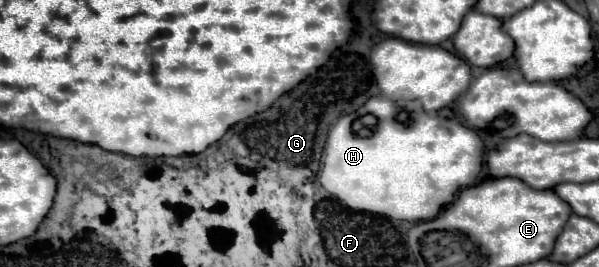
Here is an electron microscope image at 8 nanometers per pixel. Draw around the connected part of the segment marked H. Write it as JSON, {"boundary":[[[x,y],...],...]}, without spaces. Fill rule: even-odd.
{"boundary":[[[372,96],[360,110],[342,116],[330,128],[318,178],[330,196],[352,210],[422,222],[438,216],[456,192],[476,182],[482,172],[482,154],[484,142],[476,130],[424,112],[418,100],[394,102]],[[366,114],[376,116],[378,124],[368,136],[358,136],[354,122]]]}

